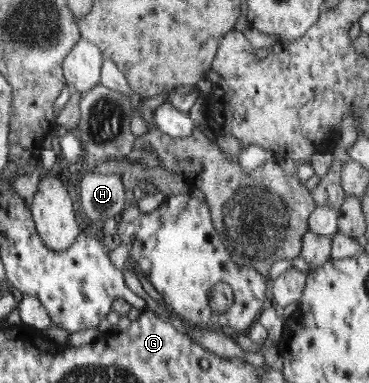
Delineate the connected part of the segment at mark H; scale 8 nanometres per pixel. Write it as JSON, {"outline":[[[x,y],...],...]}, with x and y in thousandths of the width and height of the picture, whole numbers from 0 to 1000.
{"outline":[[[238,449],[217,483],[222,554],[244,587],[263,590],[314,574],[336,551],[339,486],[325,454]]]}

